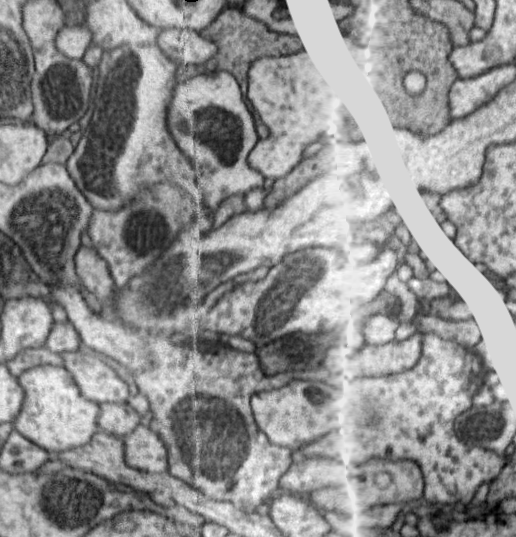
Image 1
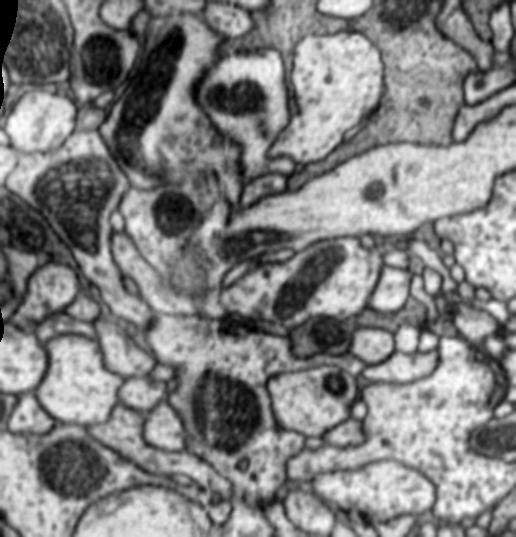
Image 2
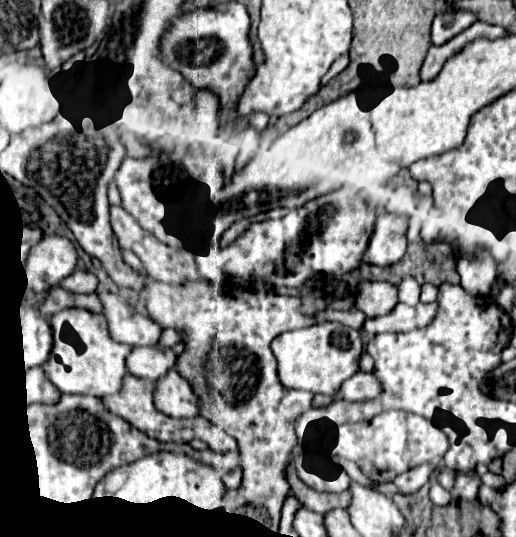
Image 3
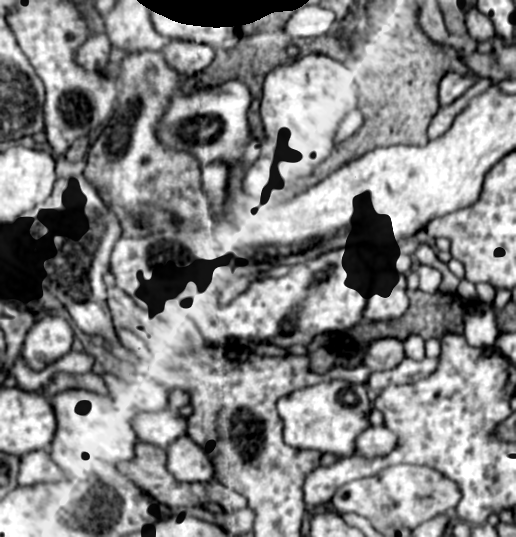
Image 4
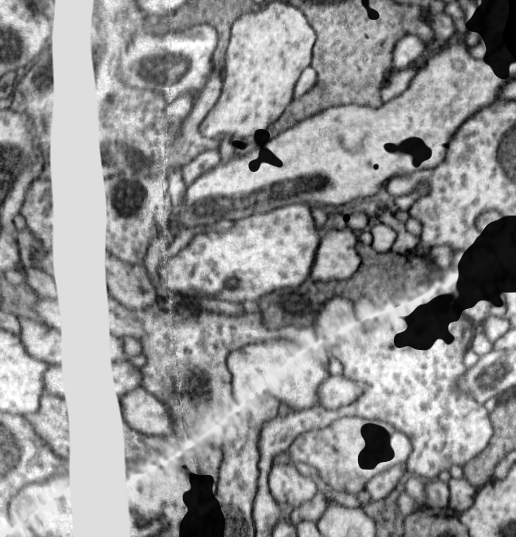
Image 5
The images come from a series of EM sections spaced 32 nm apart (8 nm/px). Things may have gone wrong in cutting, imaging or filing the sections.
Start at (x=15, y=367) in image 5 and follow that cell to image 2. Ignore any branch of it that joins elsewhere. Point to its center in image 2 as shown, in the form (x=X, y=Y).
(x=78, y=390)

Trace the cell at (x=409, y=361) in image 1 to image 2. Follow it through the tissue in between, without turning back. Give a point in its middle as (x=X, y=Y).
(x=400, y=368)

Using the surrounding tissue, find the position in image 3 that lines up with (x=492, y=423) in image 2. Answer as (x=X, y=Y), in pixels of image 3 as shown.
(x=499, y=367)

